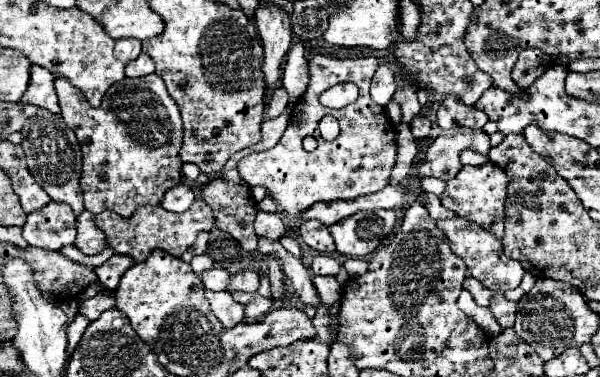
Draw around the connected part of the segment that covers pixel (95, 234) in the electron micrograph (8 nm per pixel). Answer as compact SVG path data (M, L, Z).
M84 210L84 212L76 218L78 236L76 236L74 246L80 248L80 252L84 252L84 254L88 254L88 256L100 254L100 252L106 248L104 234L100 232L100 228L96 228L96 224L92 224L92 220L94 220L94 216L92 216L92 212L88 212L88 210Z

